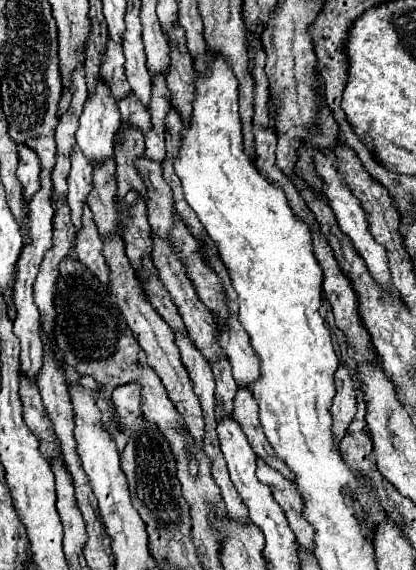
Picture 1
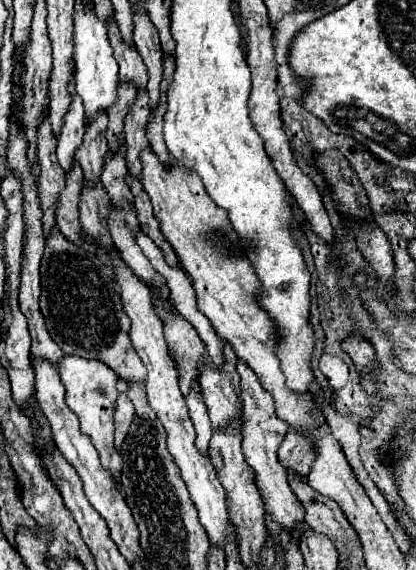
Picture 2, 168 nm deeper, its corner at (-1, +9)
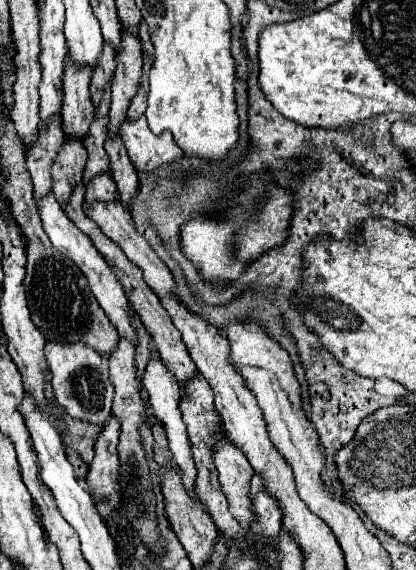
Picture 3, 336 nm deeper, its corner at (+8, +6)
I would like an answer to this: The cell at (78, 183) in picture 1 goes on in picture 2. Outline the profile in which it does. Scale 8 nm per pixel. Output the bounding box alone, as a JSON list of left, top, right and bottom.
[56,81,86,173]

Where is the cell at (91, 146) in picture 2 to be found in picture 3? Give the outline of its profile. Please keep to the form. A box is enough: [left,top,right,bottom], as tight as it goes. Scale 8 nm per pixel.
[63,60,95,138]

